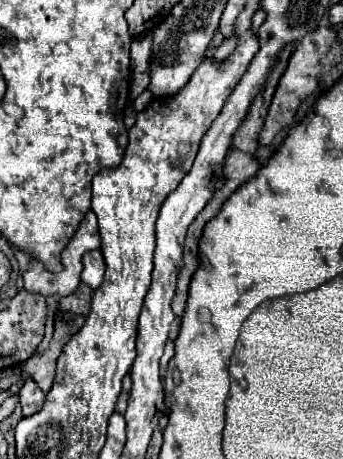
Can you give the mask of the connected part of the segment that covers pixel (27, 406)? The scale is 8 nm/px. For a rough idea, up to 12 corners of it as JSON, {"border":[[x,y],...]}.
{"border":[[31,378],[23,380],[23,416],[37,414],[45,392]]}

